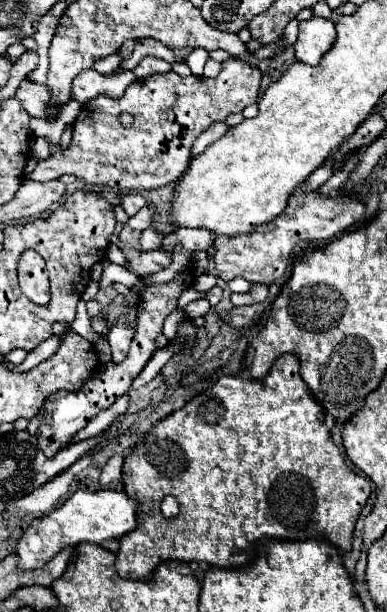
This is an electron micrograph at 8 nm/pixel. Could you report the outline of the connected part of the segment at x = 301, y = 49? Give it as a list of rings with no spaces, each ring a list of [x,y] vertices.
[[[312,16],[306,22],[300,22],[300,34],[294,44],[296,60],[316,66],[320,58],[330,50],[336,40],[336,28],[332,20]]]

